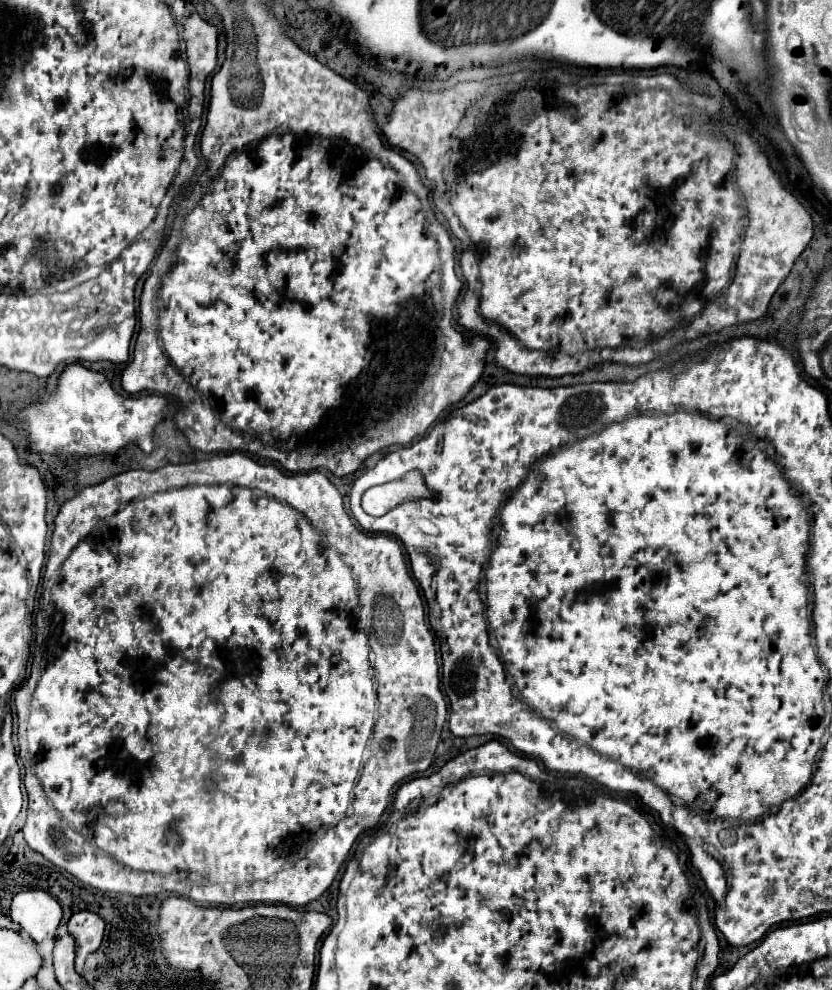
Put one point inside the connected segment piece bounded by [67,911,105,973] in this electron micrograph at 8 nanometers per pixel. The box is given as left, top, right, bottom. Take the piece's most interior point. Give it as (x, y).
(88, 928)

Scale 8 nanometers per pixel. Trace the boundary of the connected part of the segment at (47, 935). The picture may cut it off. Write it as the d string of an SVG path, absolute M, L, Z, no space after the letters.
M29 889L13 897L9 915L35 943L41 943L55 937L55 929L61 921L61 907L47 891Z

